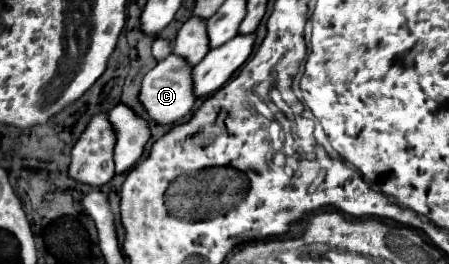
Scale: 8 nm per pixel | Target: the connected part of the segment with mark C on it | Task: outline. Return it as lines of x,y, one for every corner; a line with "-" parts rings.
171,54
165,60
157,62
157,66
145,74
139,100
147,108
149,118
157,120
159,124
177,124
191,112
191,108
195,104
191,72
193,72
193,68
189,66
189,62
185,62
185,58

